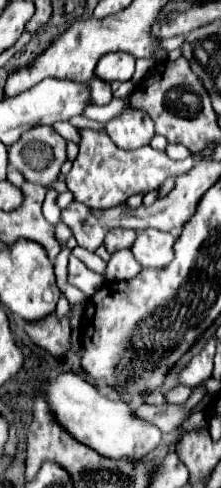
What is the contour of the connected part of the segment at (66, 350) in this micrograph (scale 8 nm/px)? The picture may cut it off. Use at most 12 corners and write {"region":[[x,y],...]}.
{"region":[[69,317],[27,323],[35,345],[63,359],[71,353]]}

